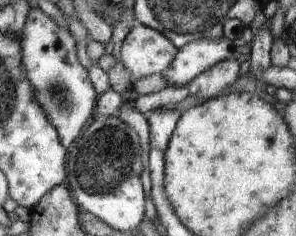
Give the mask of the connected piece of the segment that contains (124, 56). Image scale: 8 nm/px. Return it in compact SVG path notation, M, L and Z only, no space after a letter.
M136 24L120 48L119 62L134 81L164 73L179 52L166 36Z

